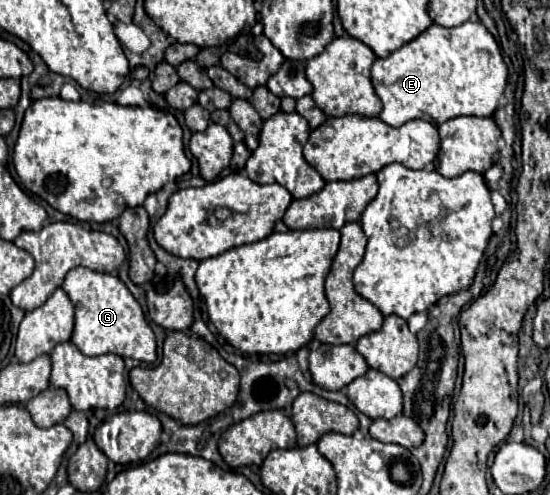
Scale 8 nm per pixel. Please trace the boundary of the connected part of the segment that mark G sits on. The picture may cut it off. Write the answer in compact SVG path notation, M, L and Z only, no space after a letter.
M75 267L67 273L61 287L75 305L75 329L71 341L85 355L117 353L121 357L131 357L147 363L153 363L157 359L153 329L149 327L141 305L117 275L97 273L87 267Z

